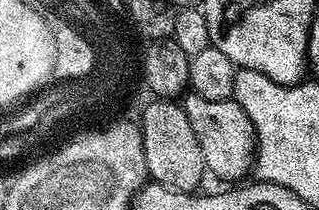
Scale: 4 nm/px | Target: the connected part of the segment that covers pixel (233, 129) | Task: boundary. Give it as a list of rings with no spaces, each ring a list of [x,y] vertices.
[[[193,91],[185,94],[181,106],[188,115],[188,123],[192,123],[200,151],[204,151],[207,170],[223,177],[226,183],[241,182],[245,178],[242,176],[253,170],[254,155],[258,151],[258,132],[252,127],[252,119],[248,119],[248,111],[233,99],[204,99],[204,95],[196,95]]]

